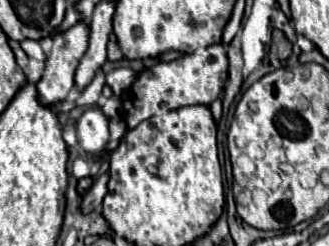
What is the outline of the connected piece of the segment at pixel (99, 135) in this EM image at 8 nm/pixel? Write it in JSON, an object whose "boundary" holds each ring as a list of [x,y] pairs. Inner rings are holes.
{"boundary":[[[93,106],[83,112],[77,120],[77,136],[79,146],[87,154],[97,154],[109,140],[109,118],[103,114],[99,106]]]}

